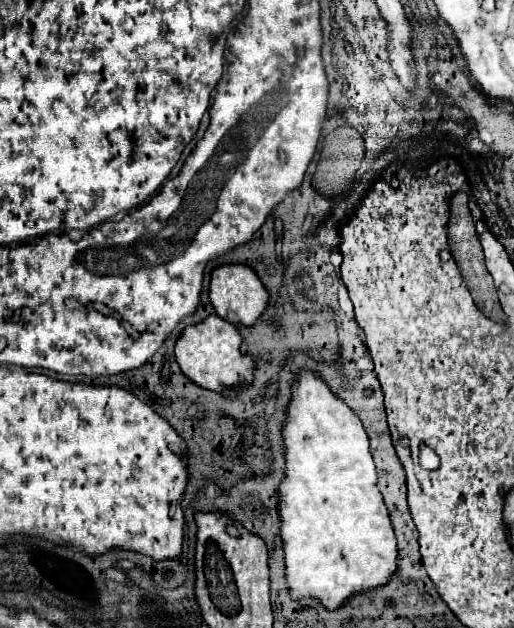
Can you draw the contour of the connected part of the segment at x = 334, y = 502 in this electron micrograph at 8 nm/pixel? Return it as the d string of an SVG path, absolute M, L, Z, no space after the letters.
M310 370L298 374L284 422L286 478L280 484L282 542L286 554L286 586L292 600L316 598L326 610L338 610L356 594L390 582L398 564L398 544L390 514L378 490L376 464L360 418Z

